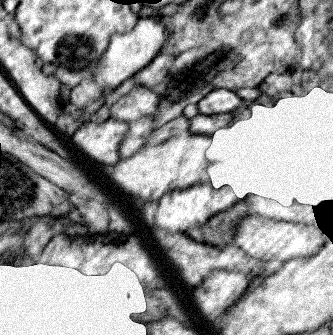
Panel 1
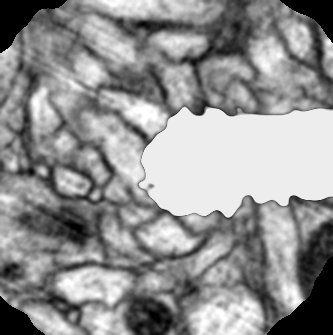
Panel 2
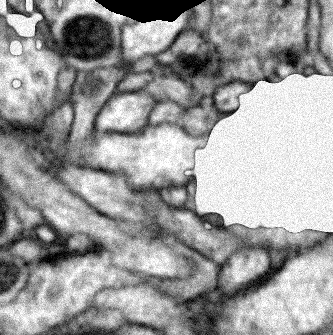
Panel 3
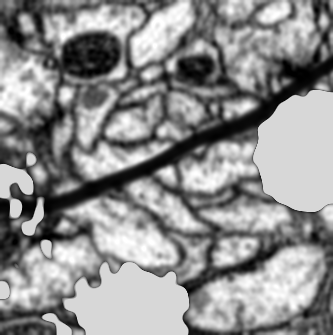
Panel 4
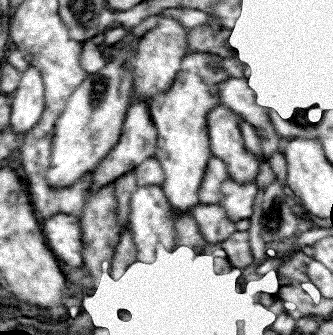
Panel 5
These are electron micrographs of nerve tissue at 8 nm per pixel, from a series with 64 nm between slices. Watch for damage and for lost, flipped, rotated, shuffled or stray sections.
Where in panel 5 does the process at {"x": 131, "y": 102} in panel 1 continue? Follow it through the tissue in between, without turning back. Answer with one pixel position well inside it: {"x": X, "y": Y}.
{"x": 238, "y": 203}

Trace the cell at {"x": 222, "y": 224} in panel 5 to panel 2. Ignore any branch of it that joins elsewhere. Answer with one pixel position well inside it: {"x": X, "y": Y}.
{"x": 115, "y": 190}

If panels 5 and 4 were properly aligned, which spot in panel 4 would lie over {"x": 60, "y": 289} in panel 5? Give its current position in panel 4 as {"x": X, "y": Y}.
{"x": 290, "y": 254}

